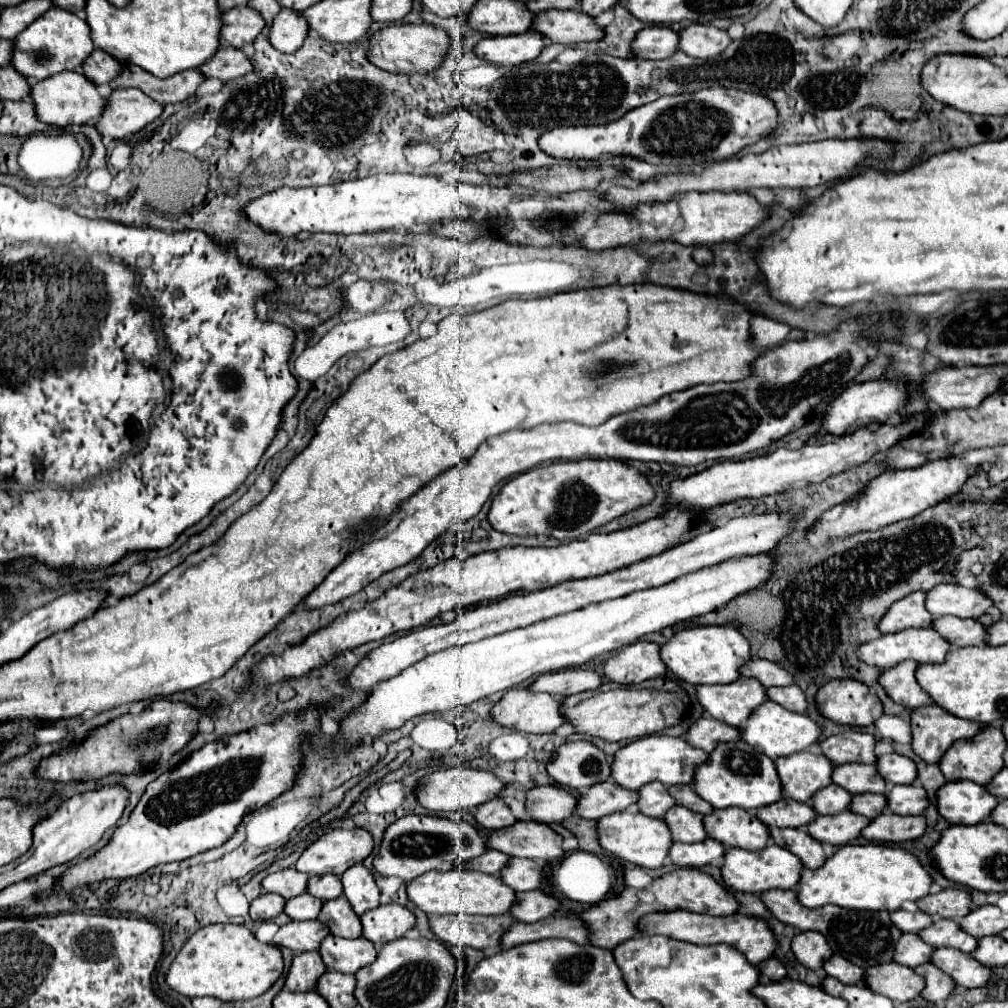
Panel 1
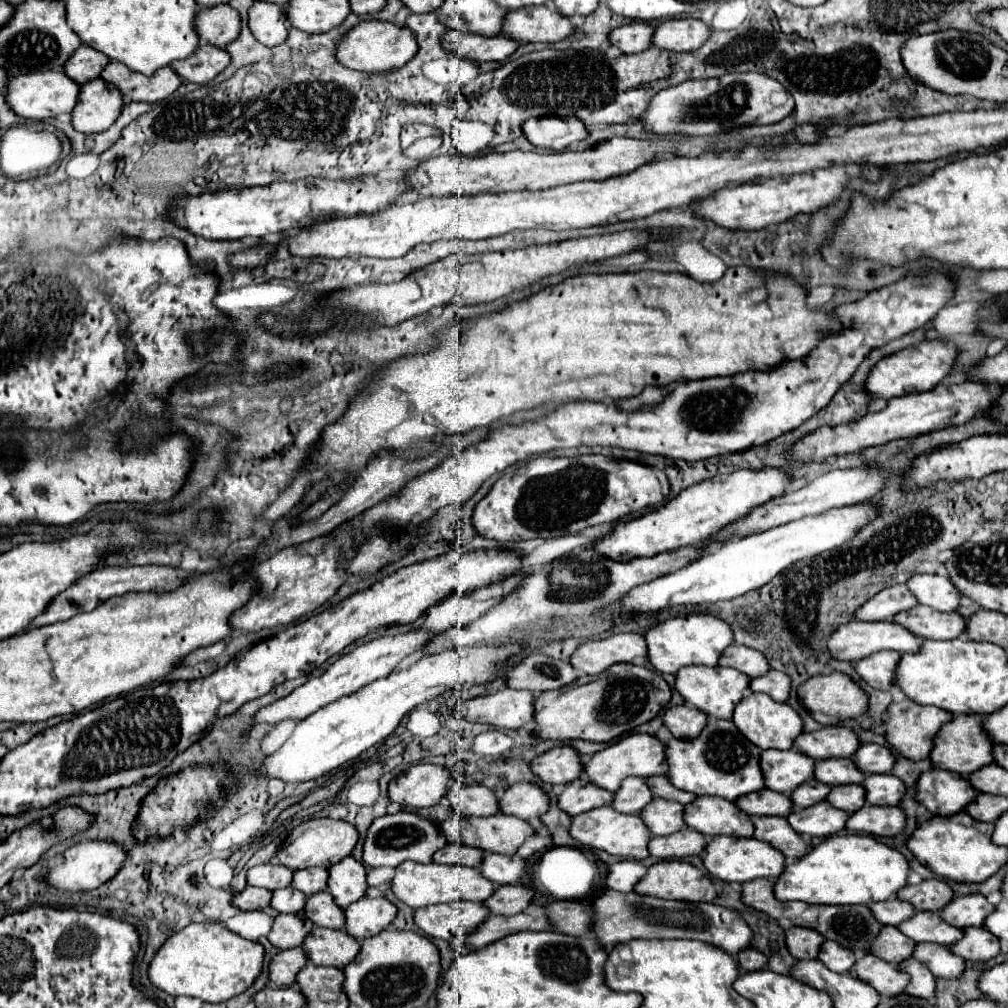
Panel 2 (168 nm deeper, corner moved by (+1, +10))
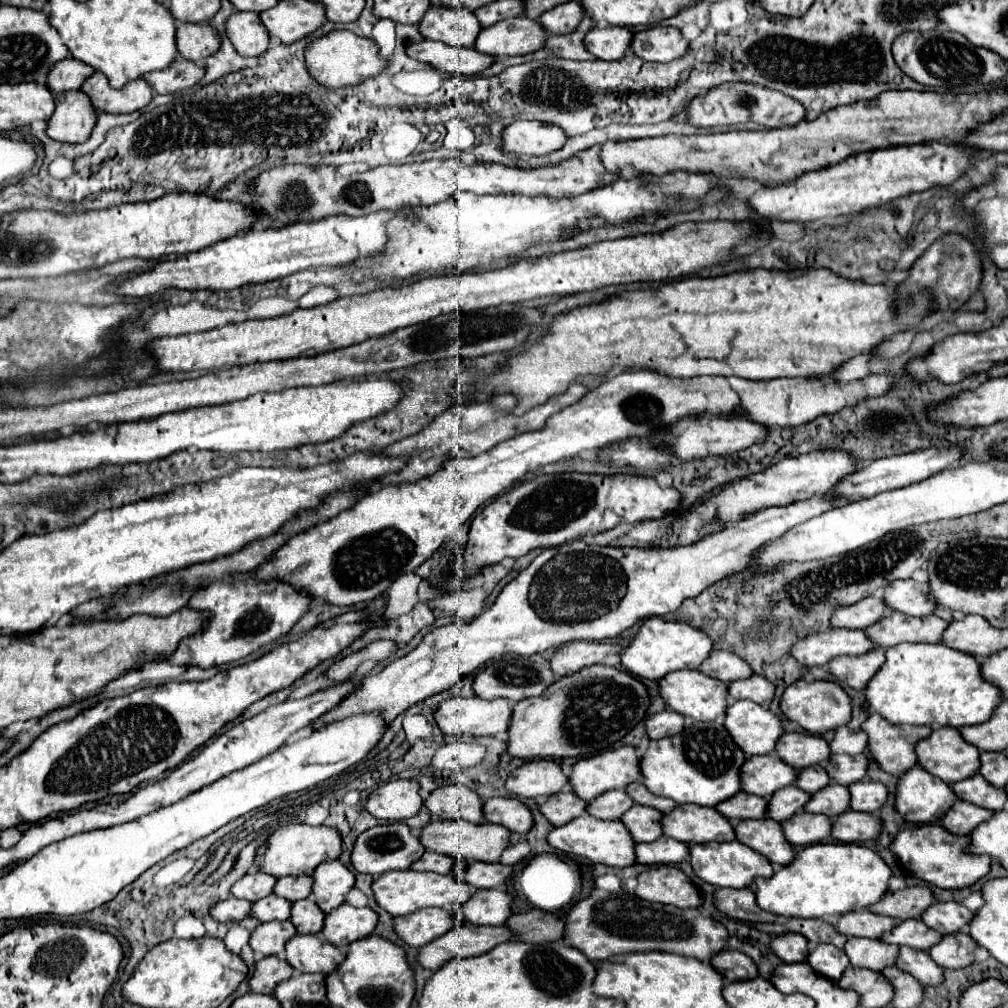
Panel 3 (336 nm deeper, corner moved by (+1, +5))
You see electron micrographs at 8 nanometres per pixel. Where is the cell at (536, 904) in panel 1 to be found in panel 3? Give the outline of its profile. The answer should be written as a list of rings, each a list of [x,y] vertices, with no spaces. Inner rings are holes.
[[[475,890],[473,896],[457,908],[459,920],[477,926],[503,926],[511,916],[511,894],[505,890]]]

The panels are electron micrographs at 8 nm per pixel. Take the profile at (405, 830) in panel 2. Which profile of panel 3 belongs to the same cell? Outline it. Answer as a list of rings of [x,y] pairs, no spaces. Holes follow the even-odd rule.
[[[391,822],[391,824],[373,826],[373,828],[365,830],[363,834],[359,834],[359,838],[355,840],[353,852],[351,852],[351,866],[357,872],[377,876],[377,874],[383,874],[389,870],[407,870],[417,858],[421,858],[423,852],[425,852],[425,848],[421,846],[419,838],[415,834],[411,834],[407,824]]]

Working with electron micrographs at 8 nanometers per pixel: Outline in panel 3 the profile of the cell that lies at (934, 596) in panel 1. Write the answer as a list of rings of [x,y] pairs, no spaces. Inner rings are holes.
[[[895,580],[883,590],[883,600],[891,610],[907,616],[929,616],[935,610],[935,602],[929,598],[929,586],[915,580]]]

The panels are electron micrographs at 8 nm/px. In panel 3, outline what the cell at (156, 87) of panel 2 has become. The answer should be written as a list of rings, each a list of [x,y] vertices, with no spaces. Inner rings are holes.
[[[93,72],[81,86],[95,110],[109,114],[131,114],[147,106],[153,98],[153,90],[145,80],[133,80],[119,90],[113,90],[101,72]]]

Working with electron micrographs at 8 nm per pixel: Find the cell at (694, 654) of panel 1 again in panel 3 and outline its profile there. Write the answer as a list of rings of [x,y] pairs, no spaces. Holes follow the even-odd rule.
[[[657,616],[647,618],[635,632],[631,644],[621,652],[621,664],[637,678],[659,680],[673,670],[697,670],[705,658],[709,658],[713,642],[707,634],[697,628],[691,628],[685,622],[665,622]]]

